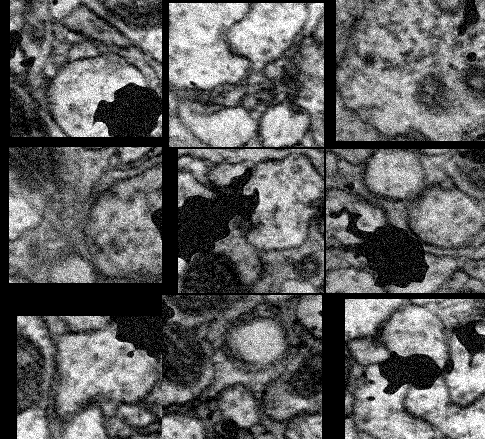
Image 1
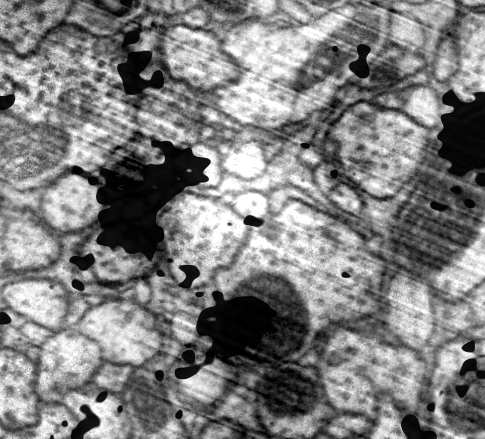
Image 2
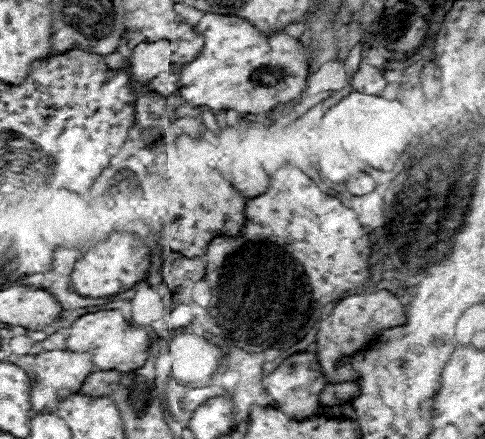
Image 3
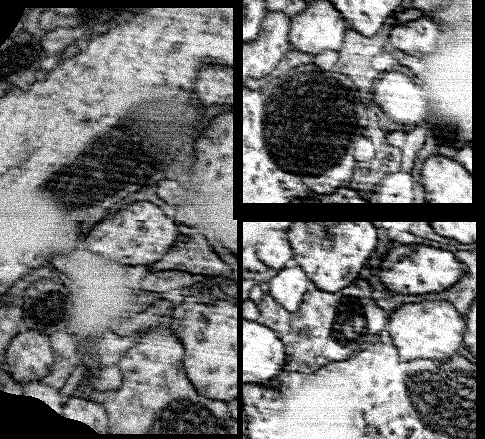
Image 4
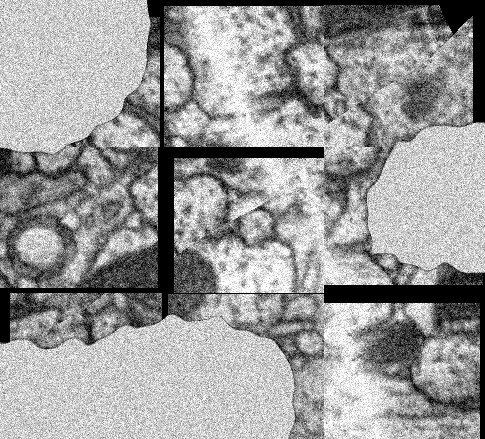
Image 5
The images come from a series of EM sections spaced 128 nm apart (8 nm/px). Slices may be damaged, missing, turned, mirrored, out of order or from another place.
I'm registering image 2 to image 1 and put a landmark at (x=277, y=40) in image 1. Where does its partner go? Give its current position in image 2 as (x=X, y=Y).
(x=200, y=75)

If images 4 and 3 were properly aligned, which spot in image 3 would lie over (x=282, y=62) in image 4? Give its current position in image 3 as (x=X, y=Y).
(x=310, y=335)

